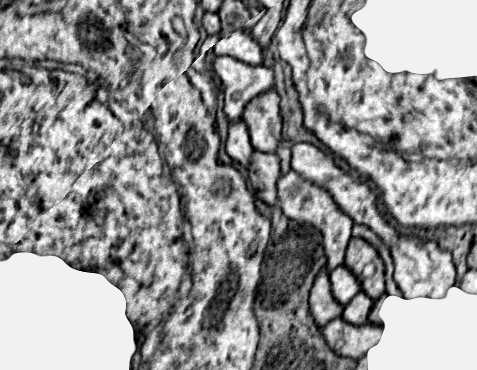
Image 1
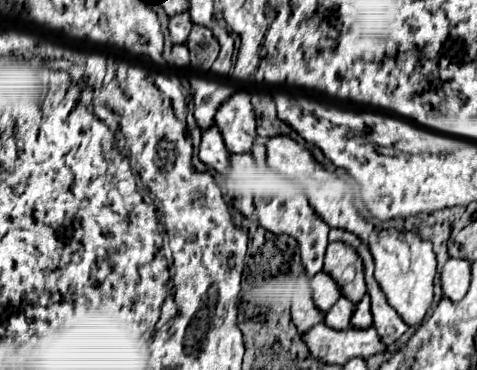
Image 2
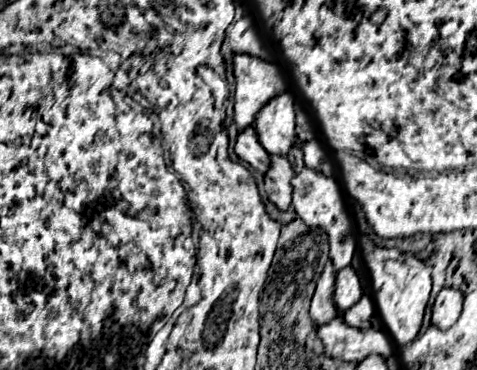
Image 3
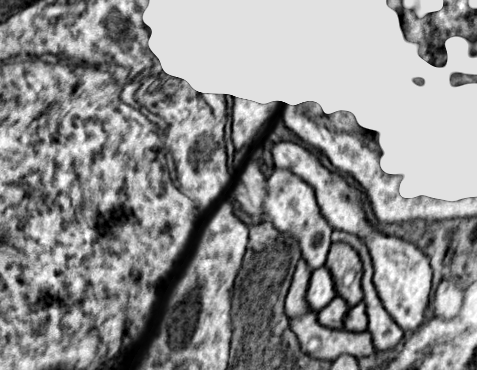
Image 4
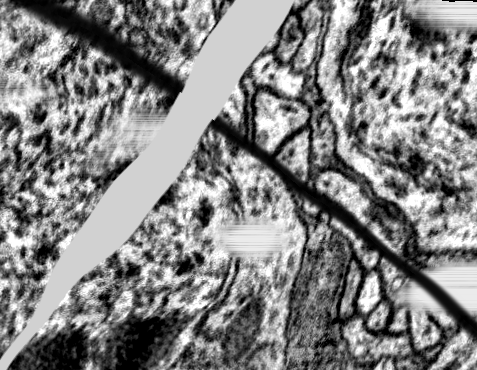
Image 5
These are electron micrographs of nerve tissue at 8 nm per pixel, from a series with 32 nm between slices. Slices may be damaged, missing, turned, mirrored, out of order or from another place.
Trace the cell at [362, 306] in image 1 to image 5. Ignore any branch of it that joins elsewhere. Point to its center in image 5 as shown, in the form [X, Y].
[378, 320]

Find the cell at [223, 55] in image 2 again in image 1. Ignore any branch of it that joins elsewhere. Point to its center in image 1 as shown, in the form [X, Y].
[265, 30]

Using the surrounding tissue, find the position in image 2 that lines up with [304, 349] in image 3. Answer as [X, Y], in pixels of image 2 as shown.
[290, 353]

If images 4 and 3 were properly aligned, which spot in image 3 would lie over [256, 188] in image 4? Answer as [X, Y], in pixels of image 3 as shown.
[287, 186]

